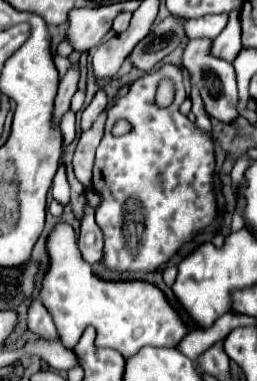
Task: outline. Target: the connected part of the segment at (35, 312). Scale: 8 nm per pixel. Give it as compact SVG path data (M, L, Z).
M33 300L29 304L29 320L27 322L29 322L29 330L35 332L37 338L41 338L41 340L59 340L53 318L39 300Z

